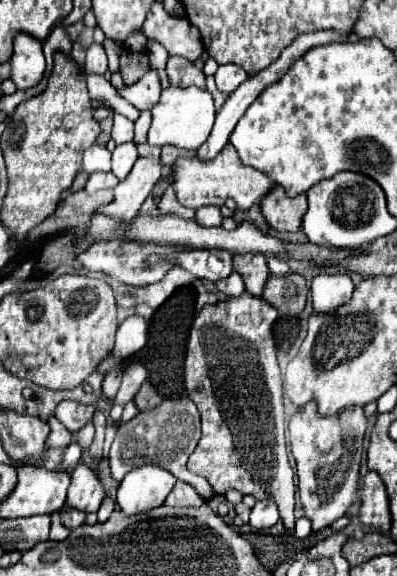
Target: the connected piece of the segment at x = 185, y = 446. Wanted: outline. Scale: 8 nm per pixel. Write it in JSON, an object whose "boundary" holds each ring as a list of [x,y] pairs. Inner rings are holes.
{"boundary":[[[181,396],[175,400],[165,400],[163,404],[159,404],[153,410],[139,412],[133,420],[129,420],[117,428],[117,436],[109,450],[111,478],[121,482],[125,478],[125,474],[137,466],[159,464],[161,468],[175,474],[175,478],[191,484],[205,500],[209,500],[209,496],[211,496],[209,482],[203,476],[189,472],[185,466],[189,454],[195,450],[195,446],[199,442],[199,436],[201,436],[199,412],[197,412],[193,400],[187,396]]]}

